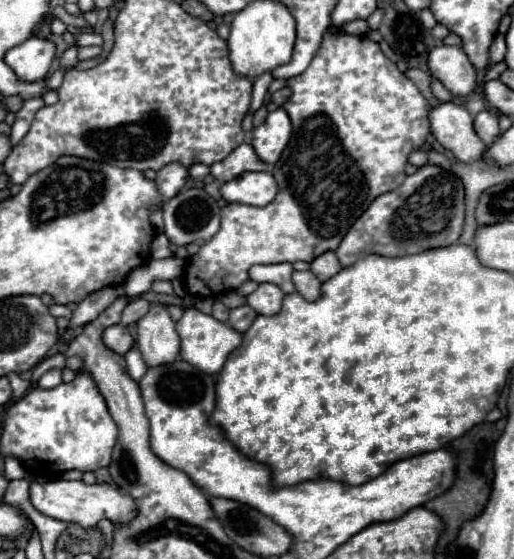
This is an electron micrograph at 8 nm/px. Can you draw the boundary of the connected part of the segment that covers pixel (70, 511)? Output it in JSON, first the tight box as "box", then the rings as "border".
{"box":[30,479,138,529],"border":[[[66,479],[48,481],[48,483],[34,481],[30,485],[30,499],[40,513],[66,523],[76,523],[82,529],[94,529],[102,519],[112,521],[112,525],[126,527],[138,513],[134,499],[110,483],[86,485],[84,481],[66,481]]]}

